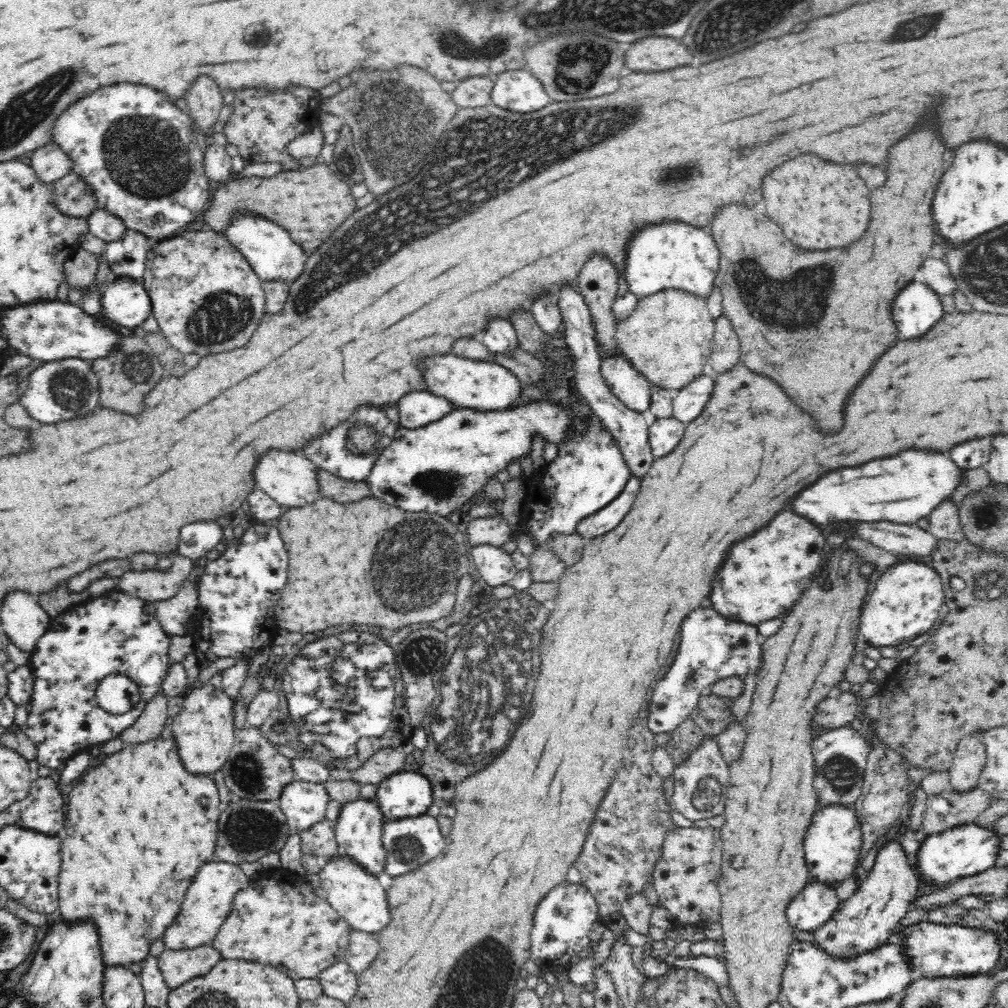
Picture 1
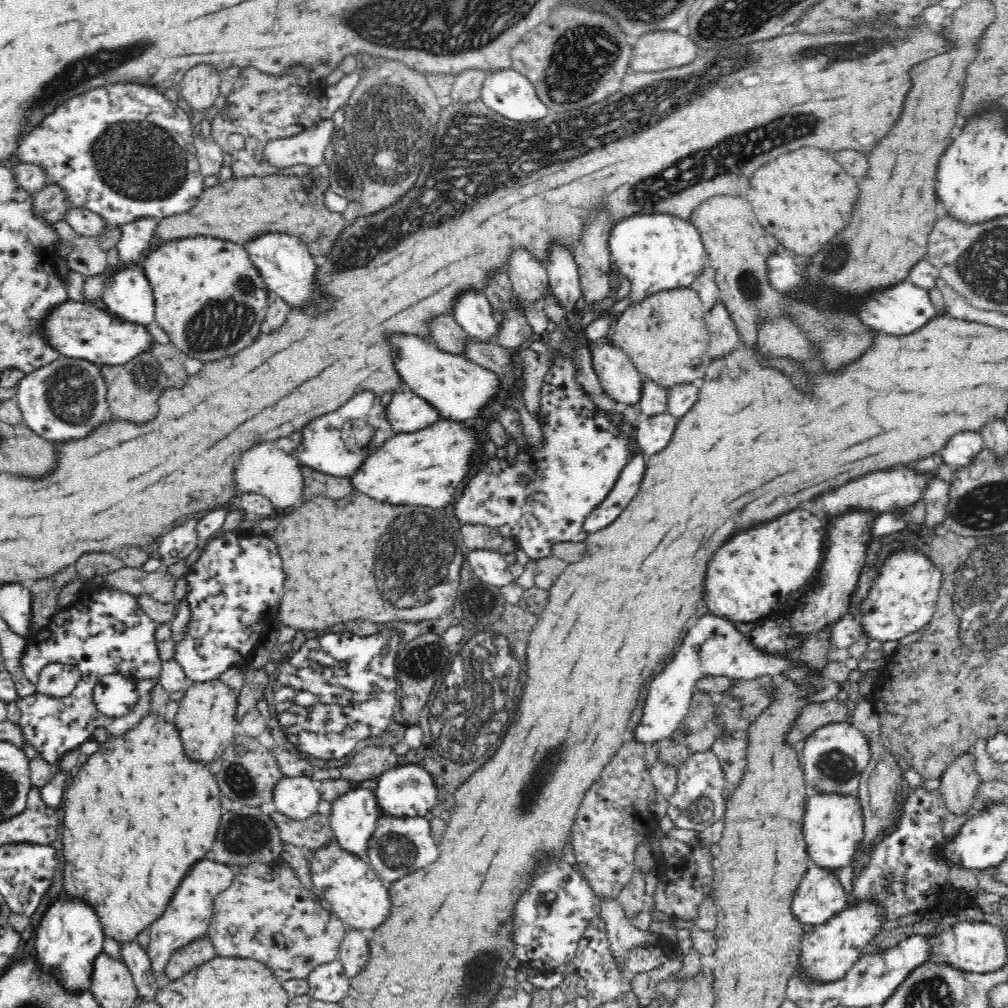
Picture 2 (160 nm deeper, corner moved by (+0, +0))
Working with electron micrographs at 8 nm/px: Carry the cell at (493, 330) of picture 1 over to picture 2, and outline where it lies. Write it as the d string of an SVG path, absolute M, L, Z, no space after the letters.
M464 290L454 300L454 320L474 340L496 343L500 321L480 290Z

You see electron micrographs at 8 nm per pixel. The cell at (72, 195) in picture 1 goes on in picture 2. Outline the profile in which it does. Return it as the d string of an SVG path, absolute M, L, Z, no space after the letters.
M48 183L42 190L34 193L33 213L46 222L64 221L65 212L74 207L66 193L59 186Z

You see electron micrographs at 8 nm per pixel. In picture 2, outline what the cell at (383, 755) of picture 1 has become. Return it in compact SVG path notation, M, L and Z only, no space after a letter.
M375 744L357 752L339 770L341 778L358 784L364 780L377 779L384 771L398 767L398 755L390 746Z

